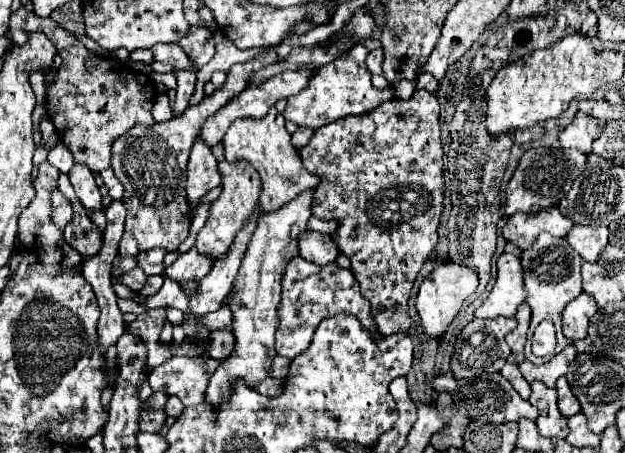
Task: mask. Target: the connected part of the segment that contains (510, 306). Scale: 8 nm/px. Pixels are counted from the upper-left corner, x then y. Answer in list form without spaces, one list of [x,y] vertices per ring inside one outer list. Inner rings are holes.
[[[504,252],[498,258],[498,278],[486,298],[486,302],[476,308],[476,318],[498,318],[514,316],[516,308],[526,300],[524,290],[524,268],[518,254]]]

